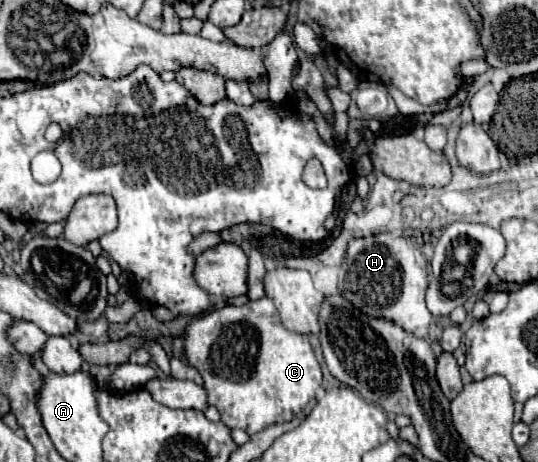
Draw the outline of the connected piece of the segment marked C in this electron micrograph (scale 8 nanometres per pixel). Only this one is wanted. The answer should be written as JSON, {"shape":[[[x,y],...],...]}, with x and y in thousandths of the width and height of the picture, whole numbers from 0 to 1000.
{"shape":[[[500,643],[463,652],[448,665],[418,660],[411,669],[392,669],[362,686],[344,708],[340,764],[351,790],[374,807],[388,877],[403,881],[411,911],[426,929],[452,929],[463,942],[474,942],[478,933],[489,933],[507,916],[533,916],[537,907],[552,903],[567,885],[567,877],[586,864],[586,851],[597,833],[597,794],[582,768],[574,729],[526,708]]]}

